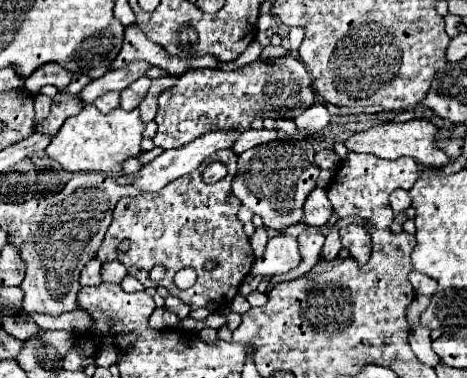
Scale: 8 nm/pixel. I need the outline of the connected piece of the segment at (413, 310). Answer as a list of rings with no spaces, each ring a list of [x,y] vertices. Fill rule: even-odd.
[[[432,295],[416,296],[407,307],[406,318],[411,329],[420,324],[420,315],[428,307]]]

